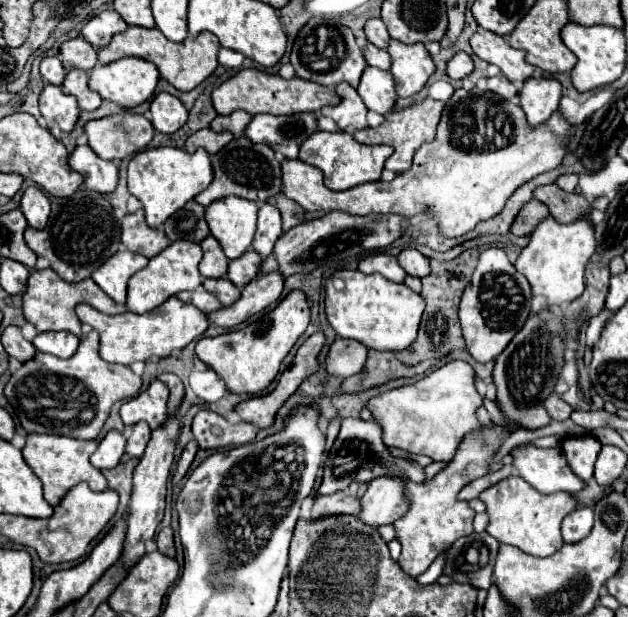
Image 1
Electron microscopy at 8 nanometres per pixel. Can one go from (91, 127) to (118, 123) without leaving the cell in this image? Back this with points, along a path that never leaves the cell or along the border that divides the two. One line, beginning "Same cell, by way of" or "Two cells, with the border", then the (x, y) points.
Same cell, by way of (105, 126)

